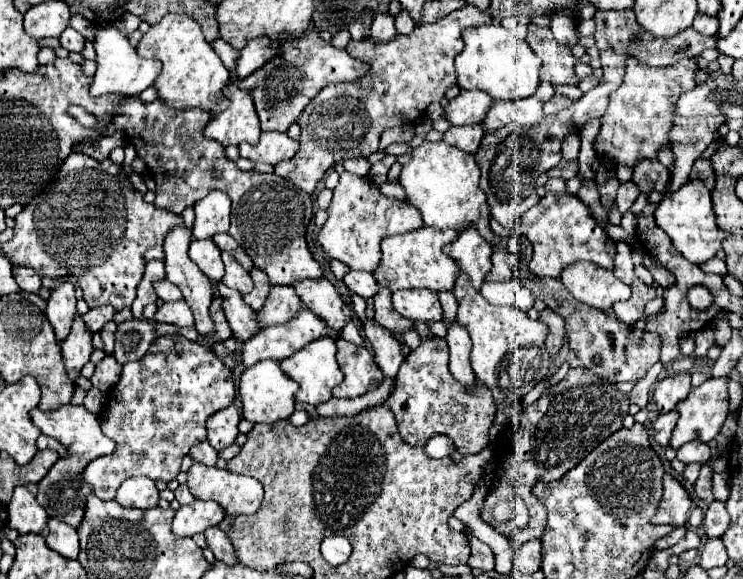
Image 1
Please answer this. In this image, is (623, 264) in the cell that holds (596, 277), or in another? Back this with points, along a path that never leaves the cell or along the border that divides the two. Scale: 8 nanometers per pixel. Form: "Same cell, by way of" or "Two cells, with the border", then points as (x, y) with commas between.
Two cells, with the border (613, 271), (613, 274), (615, 274), (615, 276), (619, 280), (622, 280), (625, 284), (631, 286)

